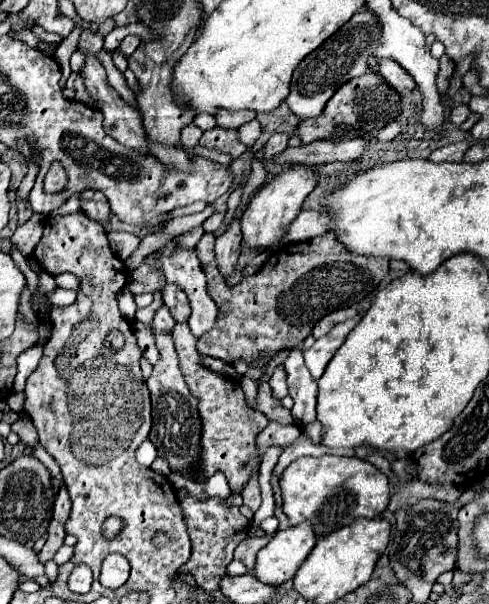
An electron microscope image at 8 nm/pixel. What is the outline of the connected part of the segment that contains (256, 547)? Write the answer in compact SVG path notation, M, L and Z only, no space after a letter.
M260 537L260 539L244 539L238 547L236 547L236 551L234 551L234 559L238 559L238 561L242 561L250 571L252 571L252 567L254 567L254 563L256 563L256 553L266 545L270 541L270 537Z

